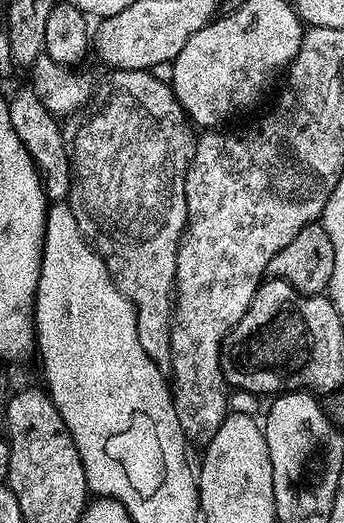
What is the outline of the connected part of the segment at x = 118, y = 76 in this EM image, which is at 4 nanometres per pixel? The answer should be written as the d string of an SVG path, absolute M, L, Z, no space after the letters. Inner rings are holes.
M112 70L107 74L109 76L98 84L90 100L96 112L69 115L62 128L70 172L76 175L66 203L74 210L74 218L84 239L104 260L116 289L136 307L138 342L142 342L142 350L146 350L155 364L164 366L172 359L170 334L176 290L176 255L184 225L188 223L188 210L183 199L176 197L175 200L172 188L183 190L186 186L188 163L192 161L197 137L192 136L193 125L172 92L171 83L164 81L163 84L151 71Z

